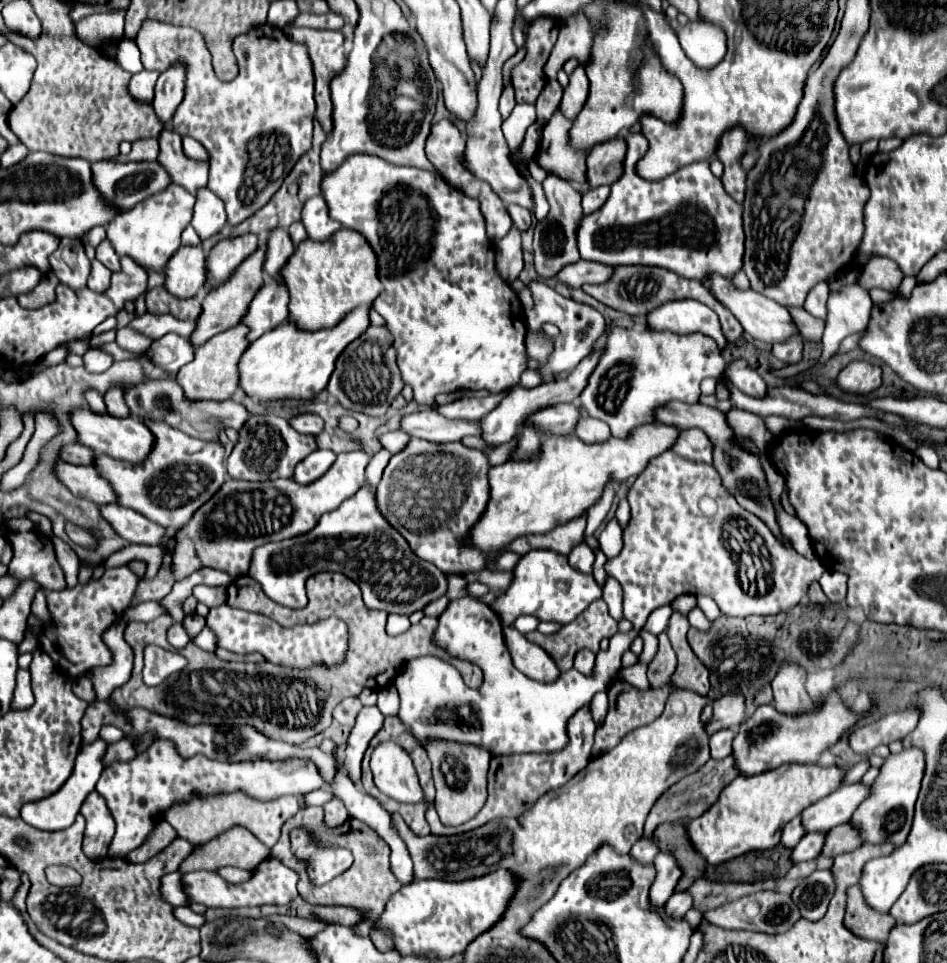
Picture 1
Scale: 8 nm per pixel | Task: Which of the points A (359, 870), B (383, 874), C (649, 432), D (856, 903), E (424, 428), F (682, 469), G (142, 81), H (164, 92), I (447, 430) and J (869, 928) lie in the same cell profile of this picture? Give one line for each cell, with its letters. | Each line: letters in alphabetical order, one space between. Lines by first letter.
A B
C
D J
E I
F
G
H

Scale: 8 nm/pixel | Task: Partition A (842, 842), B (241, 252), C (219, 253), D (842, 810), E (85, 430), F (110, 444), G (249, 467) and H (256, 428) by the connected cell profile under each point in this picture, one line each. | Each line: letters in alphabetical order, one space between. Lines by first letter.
A
B C
D
E F
G H

